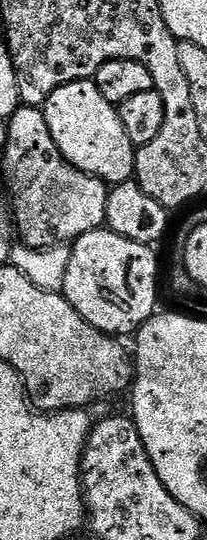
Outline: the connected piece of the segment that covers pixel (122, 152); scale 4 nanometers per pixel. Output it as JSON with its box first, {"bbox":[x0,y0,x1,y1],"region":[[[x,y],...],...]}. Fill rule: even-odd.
{"bbox":[41,79,136,186],"region":[[[94,79],[69,82],[65,86],[53,90],[53,94],[49,94],[46,104],[42,105],[41,111],[49,126],[49,134],[53,138],[53,142],[57,142],[57,150],[77,170],[95,176],[109,186],[124,184],[126,180],[134,177],[136,147],[129,142],[129,138],[125,134],[125,126],[121,126],[118,107],[110,104],[101,94],[101,90],[97,90]]]}

